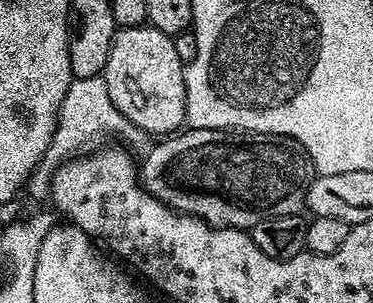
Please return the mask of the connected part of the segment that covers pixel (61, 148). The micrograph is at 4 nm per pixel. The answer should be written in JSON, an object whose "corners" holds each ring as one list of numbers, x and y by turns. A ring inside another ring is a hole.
{"corners":[[101,76,96,78,74,78,68,92,64,96,64,104,58,113,58,127,52,136,50,146,43,156,37,170,30,175,28,191,34,198,47,193,50,180,55,170,63,162,99,147,105,134,115,134,118,138,126,138,130,133,135,133,136,127,112,104,112,96,108,96,106,82]]}

